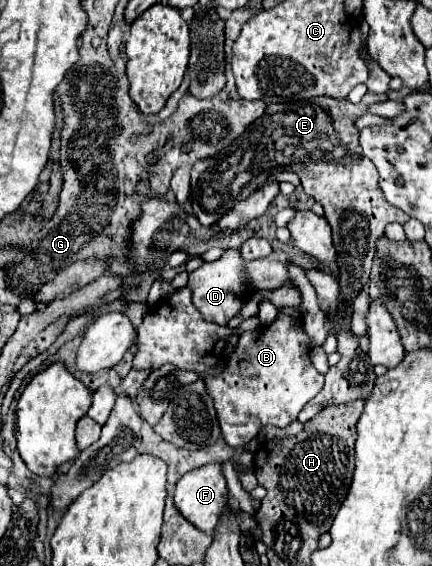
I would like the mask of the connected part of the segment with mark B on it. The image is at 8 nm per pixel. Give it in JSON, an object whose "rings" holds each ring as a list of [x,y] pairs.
{"rings":[[[277,316],[271,326],[241,334],[237,350],[227,360],[225,370],[219,376],[205,378],[207,392],[215,402],[223,438],[229,446],[241,448],[249,444],[249,440],[267,424],[285,428],[321,390],[323,374],[313,368],[309,358],[301,358],[303,352],[309,352],[309,336],[297,326],[297,320]]]}

